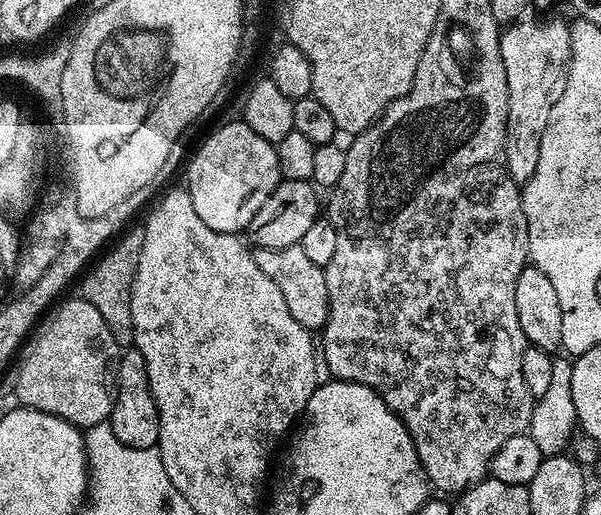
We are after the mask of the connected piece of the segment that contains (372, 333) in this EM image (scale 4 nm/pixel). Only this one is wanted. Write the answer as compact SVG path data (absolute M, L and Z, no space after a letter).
M412 83L408 95L393 101L363 133L357 134L351 140L354 141L351 145L347 144L345 146L344 172L340 175L340 183L336 183L329 194L329 197L331 197L328 220L332 223L332 227L336 227L336 251L330 262L324 266L326 282L328 283L330 314L320 330L320 336L322 336L322 341L320 337L320 357L330 372L331 378L339 381L355 381L372 391L376 391L380 395L380 399L384 399L386 406L404 423L404 427L416 447L416 455L426 472L426 480L437 492L439 489L442 493L458 495L461 494L463 489L477 485L479 481L487 480L490 464L496 455L496 451L500 451L500 447L504 447L508 443L508 439L526 433L530 427L536 399L528 391L528 383L524 383L524 371L520 371L520 358L524 356L527 344L524 331L520 331L520 318L516 315L516 279L520 279L520 271L524 271L527 267L530 244L528 243L528 219L524 215L520 186L512 179L512 175L506 166L506 121L458 121L458 113L454 113L454 105L458 105L459 91L451 84L447 89L442 89L442 93L430 93L430 89L442 89L442 85L416 85Z

